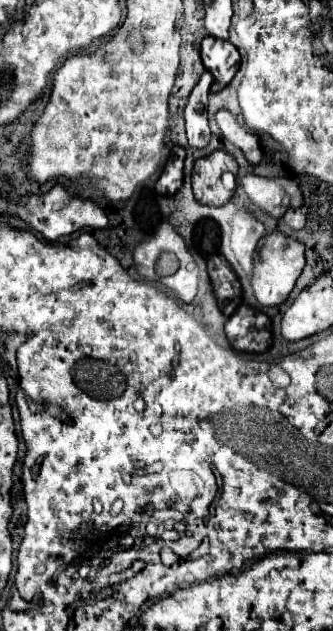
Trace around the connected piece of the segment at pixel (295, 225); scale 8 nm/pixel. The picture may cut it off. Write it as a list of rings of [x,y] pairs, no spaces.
[[[300,206],[300,208],[296,208],[296,210],[288,210],[288,212],[282,216],[282,220],[284,220],[292,230],[304,228],[304,224],[306,224],[306,206]]]

